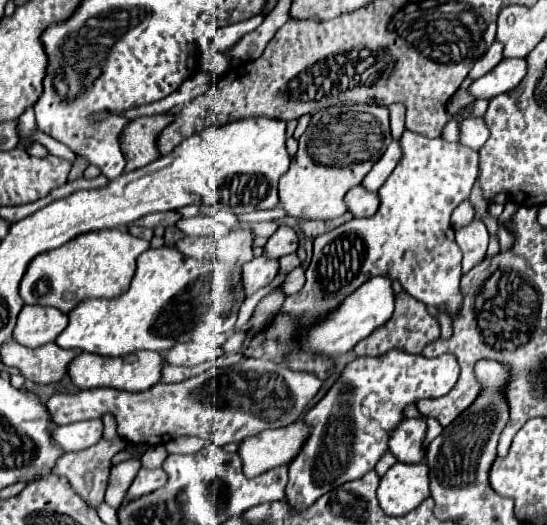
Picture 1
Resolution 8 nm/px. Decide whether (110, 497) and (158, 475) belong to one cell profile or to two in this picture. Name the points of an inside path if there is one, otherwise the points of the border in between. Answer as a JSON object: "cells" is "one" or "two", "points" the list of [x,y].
{"cells":"two","points":[[122,505],[133,480],[135,480],[142,467]]}

